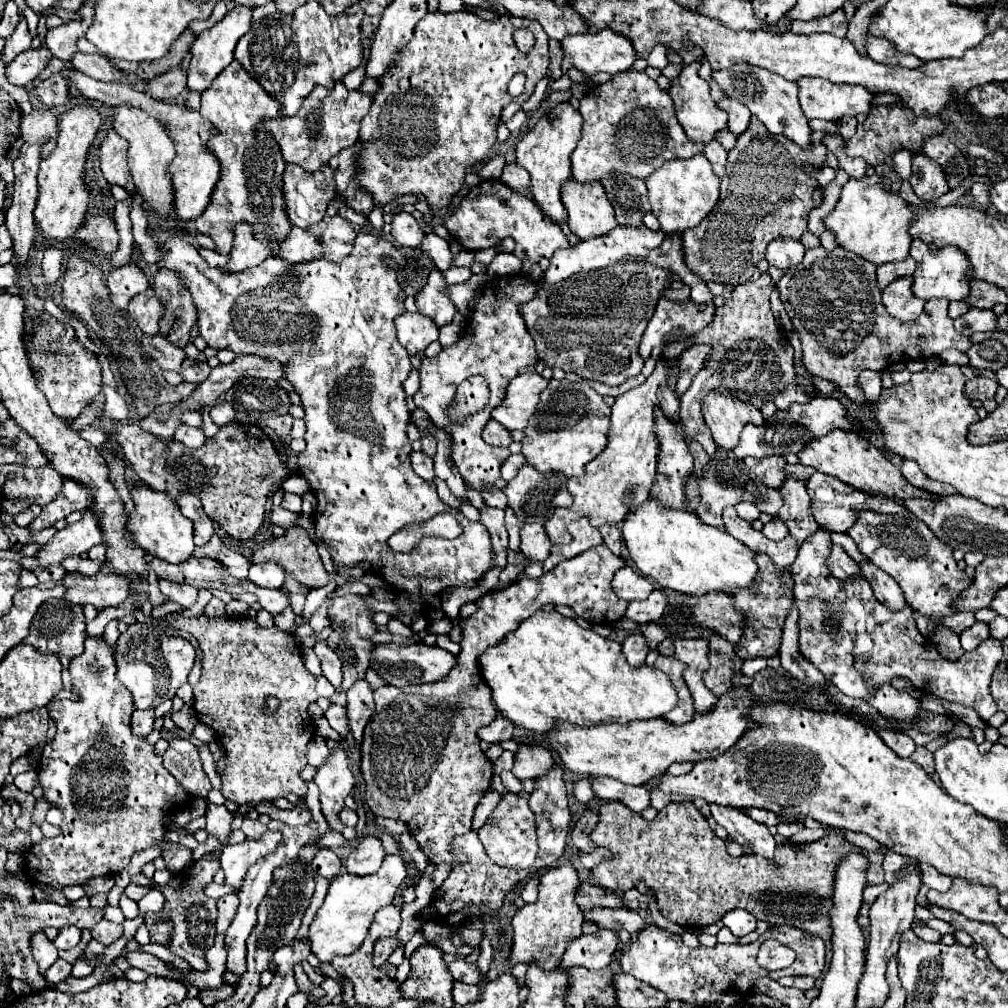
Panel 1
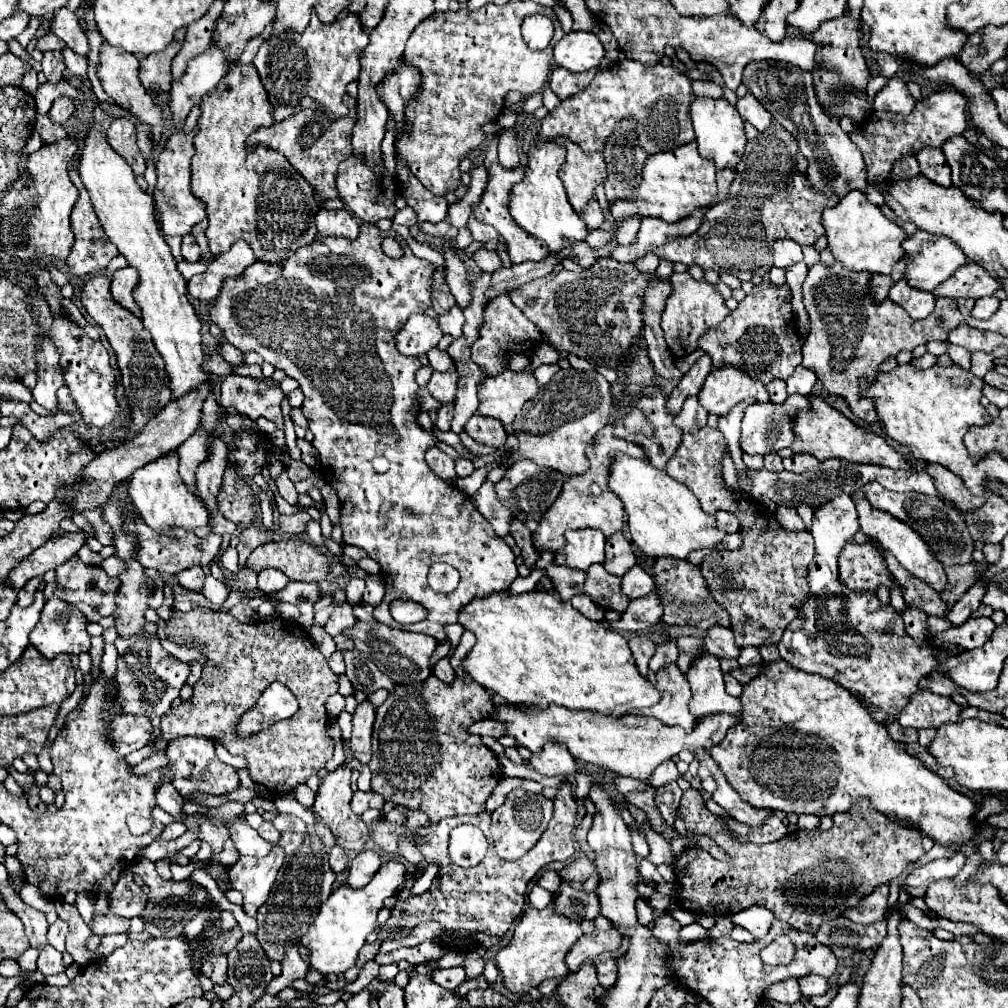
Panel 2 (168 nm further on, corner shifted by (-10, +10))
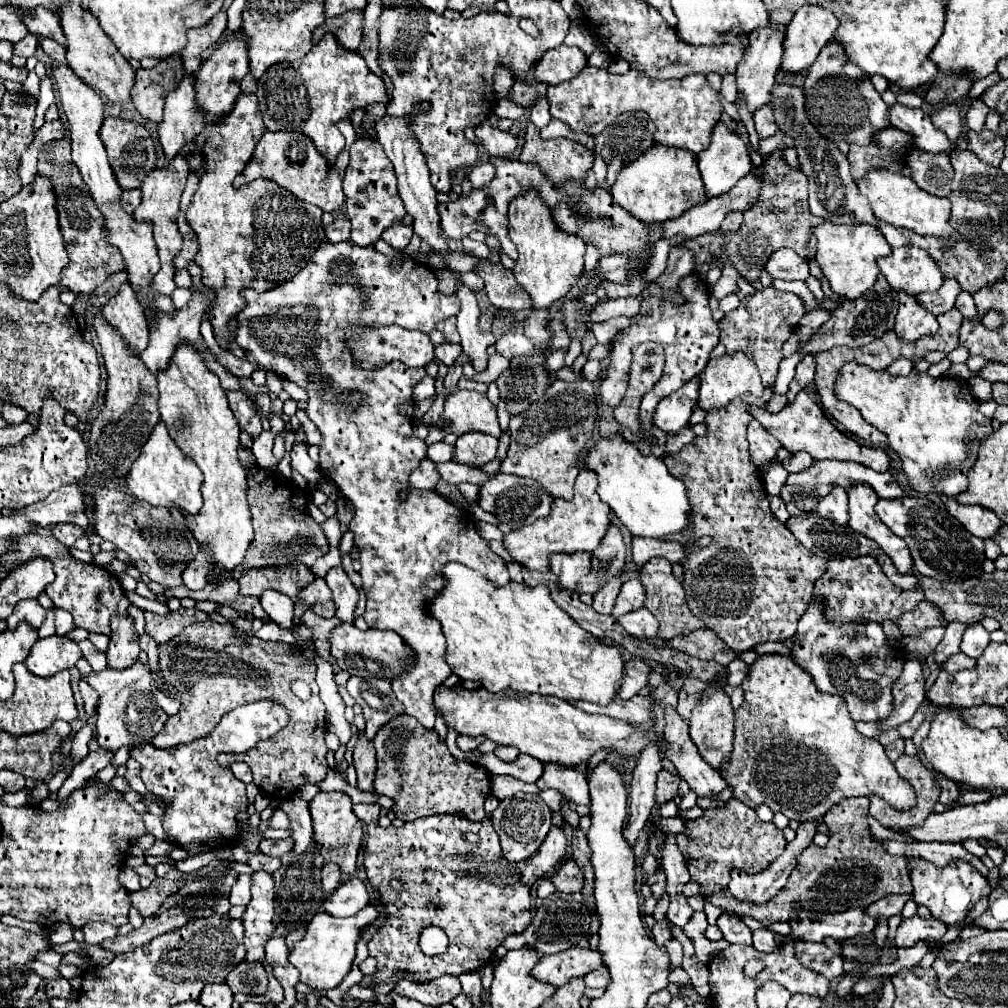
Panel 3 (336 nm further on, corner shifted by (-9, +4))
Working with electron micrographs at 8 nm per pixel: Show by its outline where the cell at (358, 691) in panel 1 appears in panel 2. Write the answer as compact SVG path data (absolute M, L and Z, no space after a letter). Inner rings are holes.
M364 701L358 705L354 713L354 729L352 729L352 739L350 739L350 749L352 755L362 763L370 763L370 739L372 739L372 725L374 725L374 707Z

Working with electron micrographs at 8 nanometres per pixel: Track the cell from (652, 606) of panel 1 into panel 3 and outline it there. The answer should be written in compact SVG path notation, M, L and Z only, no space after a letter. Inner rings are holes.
M647 607L621 615L619 625L635 639L651 639L659 631L659 623L657 623L655 615L651 615L651 611L647 611Z

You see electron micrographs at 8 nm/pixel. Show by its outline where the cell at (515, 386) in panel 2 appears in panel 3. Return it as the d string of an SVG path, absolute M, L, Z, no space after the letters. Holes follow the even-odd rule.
M457 391L455 395L451 395L445 401L445 411L443 411L441 423L437 423L437 425L443 427L445 433L455 433L455 435L463 435L469 431L481 431L481 433L487 433L493 437L501 435L497 407L489 401L489 397L485 393L479 393L479 391Z

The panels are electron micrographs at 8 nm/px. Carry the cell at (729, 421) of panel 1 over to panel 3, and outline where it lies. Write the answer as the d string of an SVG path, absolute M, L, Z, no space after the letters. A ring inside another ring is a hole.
M735 353L733 357L723 355L721 359L709 361L705 371L701 373L699 401L697 405L703 411L725 407L731 399L751 393L763 395L765 387L761 383L757 367L743 353Z

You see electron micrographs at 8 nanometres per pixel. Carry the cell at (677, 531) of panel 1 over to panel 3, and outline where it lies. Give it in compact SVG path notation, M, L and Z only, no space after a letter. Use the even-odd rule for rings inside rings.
M621 435L615 439L599 439L597 445L585 455L585 465L599 477L597 493L617 519L631 531L633 537L665 539L671 533L691 531L691 507L683 481L669 475L665 463L657 457L641 455L635 445L627 443Z

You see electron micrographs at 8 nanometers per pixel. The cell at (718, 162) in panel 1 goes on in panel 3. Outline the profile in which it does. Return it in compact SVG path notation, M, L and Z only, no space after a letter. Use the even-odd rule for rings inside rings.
M731 211L731 215L727 215L727 219L723 219L721 229L723 231L737 231L741 221L743 221L743 215L739 211Z

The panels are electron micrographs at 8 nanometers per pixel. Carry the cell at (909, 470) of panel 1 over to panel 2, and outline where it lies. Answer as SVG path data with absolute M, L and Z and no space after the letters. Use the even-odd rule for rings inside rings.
M928 465L926 473L934 477L934 487L936 487L938 495L944 501L952 503L956 509L960 509L962 513L972 513L984 505L984 497L976 499L972 493L968 493L968 489L964 489L960 477L952 475L952 471L944 469L942 465Z

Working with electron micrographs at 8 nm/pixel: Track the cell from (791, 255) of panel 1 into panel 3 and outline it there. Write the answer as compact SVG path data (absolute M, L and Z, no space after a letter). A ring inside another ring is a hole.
M781 249L769 257L765 271L773 279L801 279L801 281L805 281L809 275L809 265L803 257L795 255L795 251Z

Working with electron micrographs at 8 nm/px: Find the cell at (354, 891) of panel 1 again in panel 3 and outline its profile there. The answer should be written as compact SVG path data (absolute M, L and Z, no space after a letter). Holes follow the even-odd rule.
M371 903L347 919L339 919L339 917L333 917L327 913L317 913L309 921L305 937L299 943L295 943L295 949L289 953L289 961L301 973L299 981L303 981L305 985L319 989L319 991L329 991L329 989L337 987L343 981L343 977L351 971L353 959L355 959L355 945L359 941L363 927L373 923L377 919L377 915L379 915L379 911Z

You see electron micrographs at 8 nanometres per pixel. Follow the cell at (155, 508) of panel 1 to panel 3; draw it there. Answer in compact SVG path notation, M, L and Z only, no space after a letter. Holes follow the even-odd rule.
M159 421L155 431L149 435L149 441L143 445L141 455L131 465L131 471L127 475L129 491L137 499L147 501L153 507L167 507L167 511L177 509L187 515L197 515L199 507L203 505L201 483L203 483L203 473L199 471L199 467L183 455L183 451L171 439L165 423Z

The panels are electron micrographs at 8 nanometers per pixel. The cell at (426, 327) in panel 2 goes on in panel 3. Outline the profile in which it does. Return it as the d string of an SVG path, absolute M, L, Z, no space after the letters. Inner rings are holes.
M369 325L369 327L357 327L357 329L347 329L347 343L353 351L353 357L357 361L361 361L361 365L365 369L373 369L373 367L381 367L389 361L401 361L407 367L425 367L429 361L433 361L433 351L435 345L431 343L429 335L425 335L423 331L409 331L403 329L399 325Z

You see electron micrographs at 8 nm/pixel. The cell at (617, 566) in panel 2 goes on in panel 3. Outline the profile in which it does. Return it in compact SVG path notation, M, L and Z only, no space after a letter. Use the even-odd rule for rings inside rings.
M619 573L619 575L615 575L615 579L611 579L611 581L607 583L607 587L603 587L601 591L595 593L593 609L595 609L597 613L603 613L603 615L609 615L609 613L611 613L611 609L613 609L613 605L615 605L615 599L617 599L617 595L619 595L619 589L621 589L623 581L625 581L625 573Z

